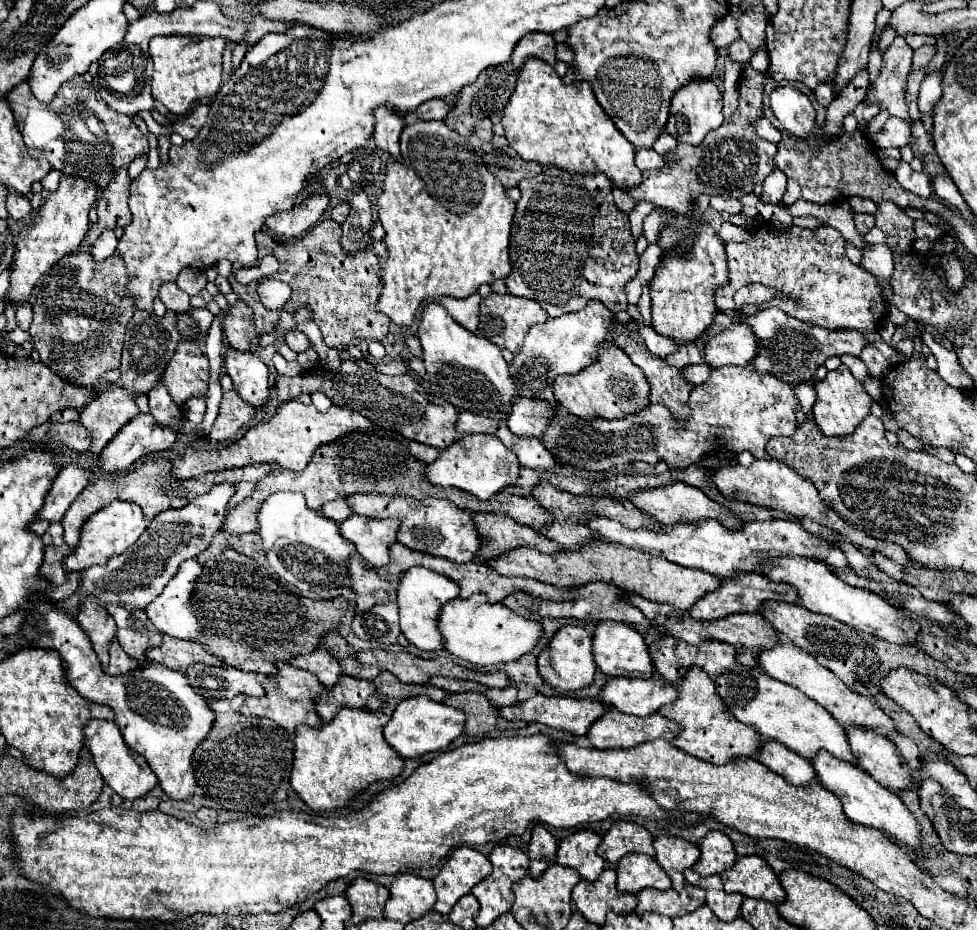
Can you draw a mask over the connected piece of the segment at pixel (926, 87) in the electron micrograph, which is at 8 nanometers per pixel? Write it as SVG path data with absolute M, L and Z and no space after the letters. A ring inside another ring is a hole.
M933 70L933 72L929 72L923 78L921 92L919 92L919 110L921 110L921 116L931 114L933 104L941 98L941 78L943 78L941 70Z

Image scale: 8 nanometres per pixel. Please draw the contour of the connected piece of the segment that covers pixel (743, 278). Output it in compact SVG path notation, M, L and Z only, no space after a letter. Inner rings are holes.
M769 222L753 228L751 238L745 242L729 242L725 246L729 258L729 282L715 290L715 306L721 312L737 311L733 296L739 288L749 284L771 286L777 296L759 307L743 305L740 310L753 314L777 307L783 312L829 330L875 330L887 312L887 304L875 278L863 268L849 262L845 254L845 238L831 226L819 226L813 230L791 226L779 230Z

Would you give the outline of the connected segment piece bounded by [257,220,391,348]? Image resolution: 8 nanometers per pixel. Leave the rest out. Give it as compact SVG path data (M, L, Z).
M323 220L307 230L307 234L289 240L275 240L273 234L259 230L257 248L259 256L273 254L279 260L279 272L275 274L275 278L287 282L293 290L285 310L293 314L303 304L309 304L329 348L343 348L353 344L355 340L383 340L389 334L391 320L385 314L377 312L377 300L383 290L379 260L371 250L359 250L351 256L345 254L339 238L341 226L335 220Z

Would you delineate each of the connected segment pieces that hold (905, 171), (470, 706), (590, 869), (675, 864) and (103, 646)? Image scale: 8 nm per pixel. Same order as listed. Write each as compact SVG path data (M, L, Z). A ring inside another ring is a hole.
M903 160L899 162L899 168L895 170L895 178L897 178L897 182L905 190L909 190L913 194L919 194L919 196L927 198L933 192L929 174L927 172L915 172L915 170L911 170L911 166L907 162L903 162Z
M481 692L449 694L443 698L443 704L459 708L467 714L465 732L469 736L479 736L479 734L487 734L491 730L503 730L505 726L509 726L509 722L505 722L499 716L497 708L493 708Z
M579 830L559 842L557 864L575 868L583 880L595 882L605 868L605 860L597 856L601 836L593 830Z
M659 836L655 838L653 846L655 846L655 860L671 876L673 888L683 890L685 886L683 870L691 868L699 860L701 854L699 846L677 836Z
M83 598L83 606L79 608L77 622L89 634L103 668L107 668L109 662L107 648L109 642L115 638L115 630L117 630L115 620L107 614L105 606L99 606L99 602L95 602L95 598Z

